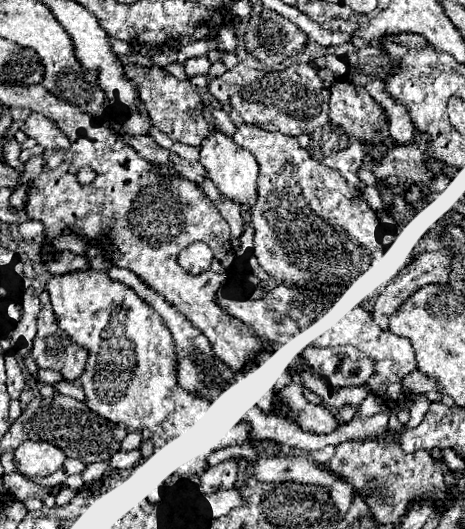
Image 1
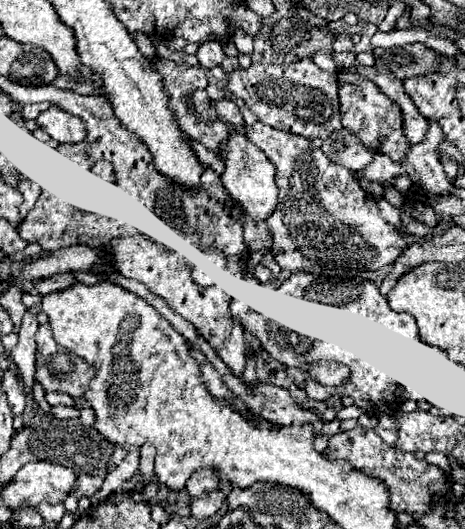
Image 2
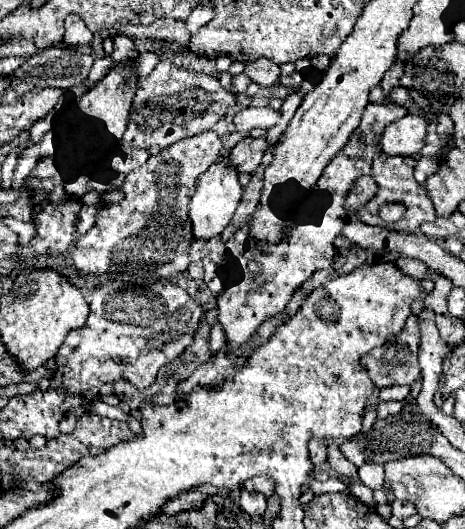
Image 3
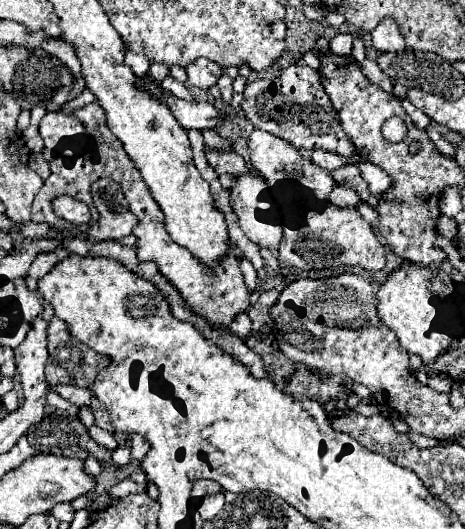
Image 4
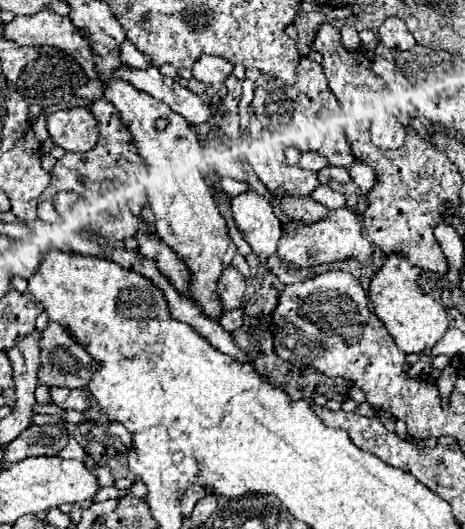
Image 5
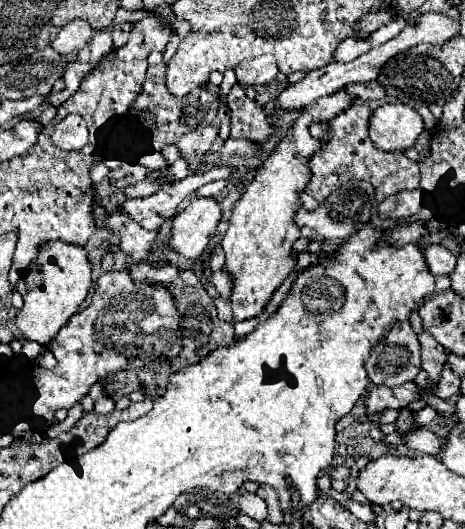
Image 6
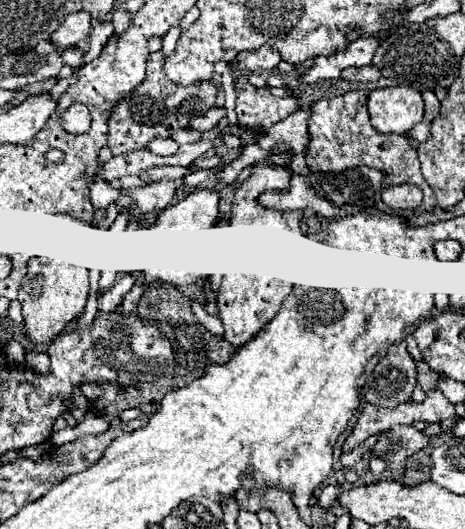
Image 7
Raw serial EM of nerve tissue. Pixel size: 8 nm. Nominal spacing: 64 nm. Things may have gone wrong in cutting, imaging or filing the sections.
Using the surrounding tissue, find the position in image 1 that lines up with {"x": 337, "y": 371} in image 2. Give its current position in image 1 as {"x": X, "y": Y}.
{"x": 350, "y": 362}

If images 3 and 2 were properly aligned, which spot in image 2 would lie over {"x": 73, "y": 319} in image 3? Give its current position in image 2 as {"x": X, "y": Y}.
{"x": 401, "y": 302}

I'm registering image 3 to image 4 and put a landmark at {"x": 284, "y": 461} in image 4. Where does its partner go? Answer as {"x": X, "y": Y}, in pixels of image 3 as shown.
{"x": 180, "y": 461}

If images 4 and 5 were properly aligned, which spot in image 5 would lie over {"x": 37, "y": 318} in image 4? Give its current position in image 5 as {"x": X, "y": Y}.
{"x": 30, "y": 320}

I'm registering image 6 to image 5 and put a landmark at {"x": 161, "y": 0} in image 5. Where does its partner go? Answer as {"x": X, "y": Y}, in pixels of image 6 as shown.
{"x": 310, "y": 2}

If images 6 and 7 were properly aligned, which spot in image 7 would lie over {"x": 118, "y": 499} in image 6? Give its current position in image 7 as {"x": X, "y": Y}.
{"x": 115, "y": 513}

